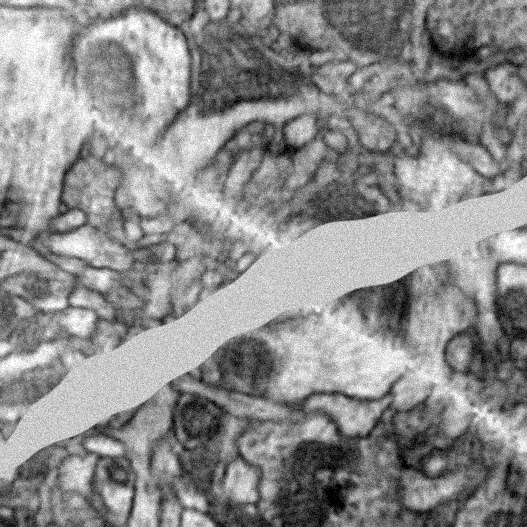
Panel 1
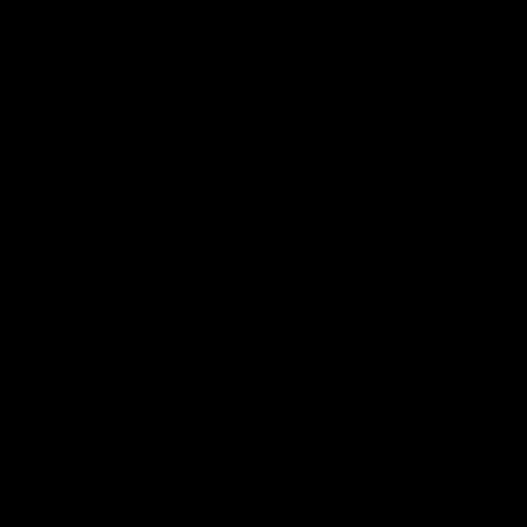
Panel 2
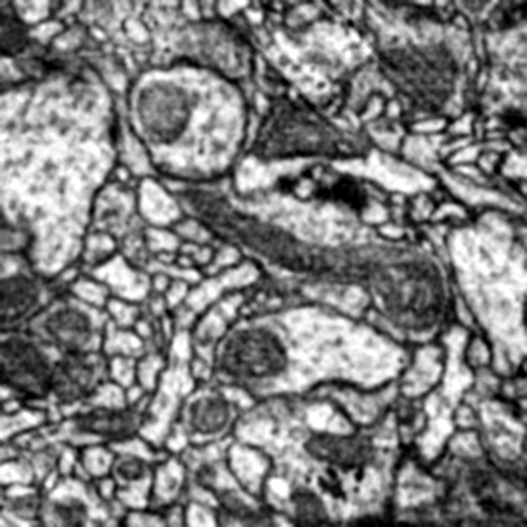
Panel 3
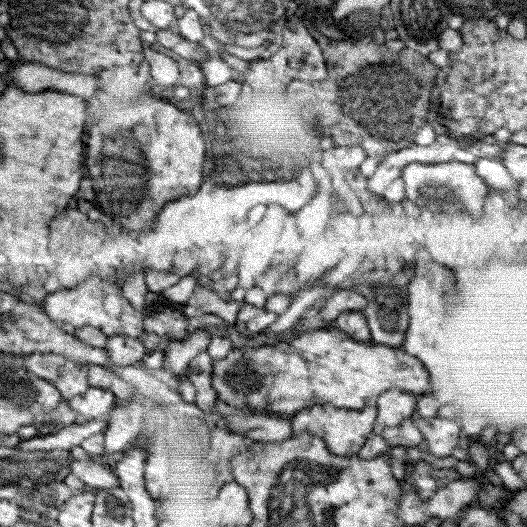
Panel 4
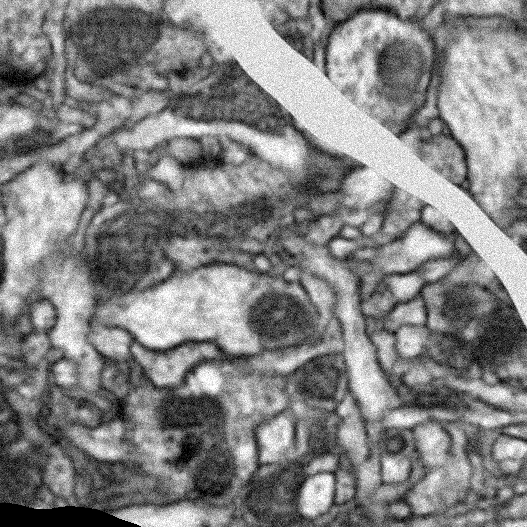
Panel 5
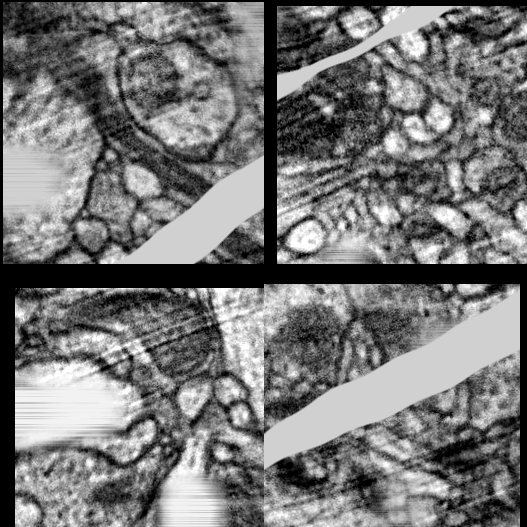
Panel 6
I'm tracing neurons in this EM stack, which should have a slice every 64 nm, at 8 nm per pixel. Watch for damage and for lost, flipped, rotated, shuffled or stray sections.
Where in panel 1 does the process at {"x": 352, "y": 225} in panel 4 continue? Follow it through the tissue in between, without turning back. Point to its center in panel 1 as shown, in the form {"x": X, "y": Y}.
{"x": 339, "y": 142}

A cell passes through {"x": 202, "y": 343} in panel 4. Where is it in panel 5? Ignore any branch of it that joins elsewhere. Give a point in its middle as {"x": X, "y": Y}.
{"x": 366, "y": 383}

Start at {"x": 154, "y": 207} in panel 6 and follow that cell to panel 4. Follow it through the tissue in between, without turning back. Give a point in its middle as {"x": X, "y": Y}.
{"x": 208, "y": 259}

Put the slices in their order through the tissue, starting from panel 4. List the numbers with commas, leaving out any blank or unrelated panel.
4, 1, 5, 3, 6

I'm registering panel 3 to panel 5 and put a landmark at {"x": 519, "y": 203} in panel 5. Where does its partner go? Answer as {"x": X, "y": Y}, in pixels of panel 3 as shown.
{"x": 36, "y": 244}

